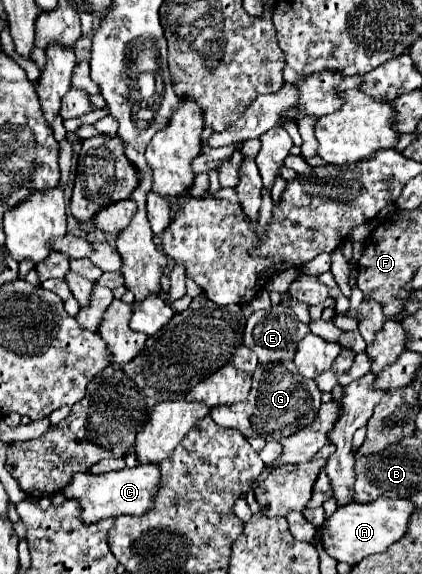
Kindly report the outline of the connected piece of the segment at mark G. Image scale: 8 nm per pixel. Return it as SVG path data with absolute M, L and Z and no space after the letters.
M292 361L262 363L256 367L256 371L252 375L252 389L250 389L246 401L234 403L234 405L220 405L218 409L210 409L210 417L222 427L238 429L246 437L262 437L266 441L278 441L280 437L290 437L292 433L296 433L298 429L302 429L314 421L314 417L318 415L318 409L320 409L320 395L322 393L318 391L316 383L312 379L302 377Z

